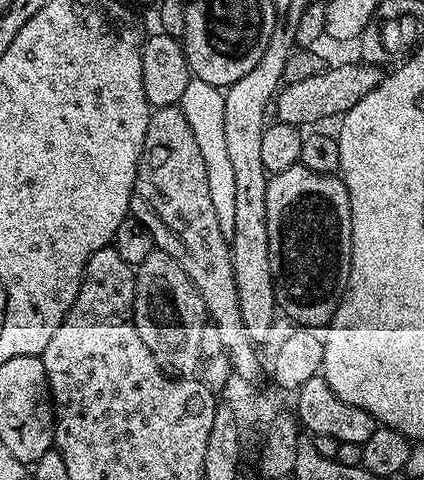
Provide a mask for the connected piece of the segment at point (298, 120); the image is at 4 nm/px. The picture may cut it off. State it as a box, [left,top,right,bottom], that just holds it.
[276,64,384,127]

